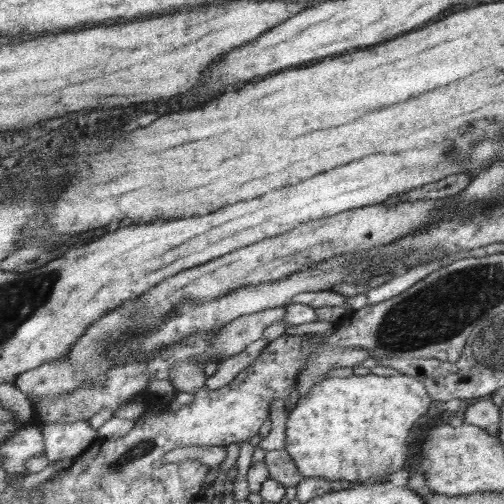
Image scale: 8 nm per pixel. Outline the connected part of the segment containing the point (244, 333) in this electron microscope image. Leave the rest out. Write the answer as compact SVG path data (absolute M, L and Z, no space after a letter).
M277 306L230 320L211 340L211 351L223 358L241 352L248 344L261 338L263 330L273 322L283 321L287 326L287 322L283 320L283 313L285 308Z

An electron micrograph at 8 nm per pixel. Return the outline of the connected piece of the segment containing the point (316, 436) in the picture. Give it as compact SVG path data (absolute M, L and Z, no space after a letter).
M407 375L329 377L315 384L305 396L298 398L295 408L289 412L284 428L284 448L293 459L302 477L321 477L346 480L353 484L363 480L377 480L385 474L402 468L409 454L409 434L417 420L429 410L431 397L423 383Z

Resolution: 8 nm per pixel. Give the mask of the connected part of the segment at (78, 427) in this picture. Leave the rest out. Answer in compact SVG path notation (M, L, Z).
M89 420L79 422L59 422L59 424L39 424L45 437L45 452L49 464L59 464L59 469L49 478L60 478L63 472L71 468L71 464L99 439L97 430L91 428Z

